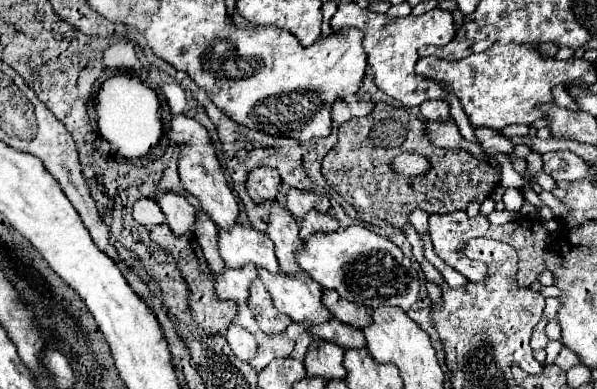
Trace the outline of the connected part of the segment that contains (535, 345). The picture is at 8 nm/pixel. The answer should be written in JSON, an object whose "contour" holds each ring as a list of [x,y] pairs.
{"contour":[[[542,317],[542,319],[538,321],[538,325],[534,327],[532,341],[530,341],[532,349],[544,349],[544,347],[546,347],[546,343],[550,341],[550,339],[546,337],[546,333],[544,333],[544,327],[546,327],[546,323],[548,323],[548,317]]]}

